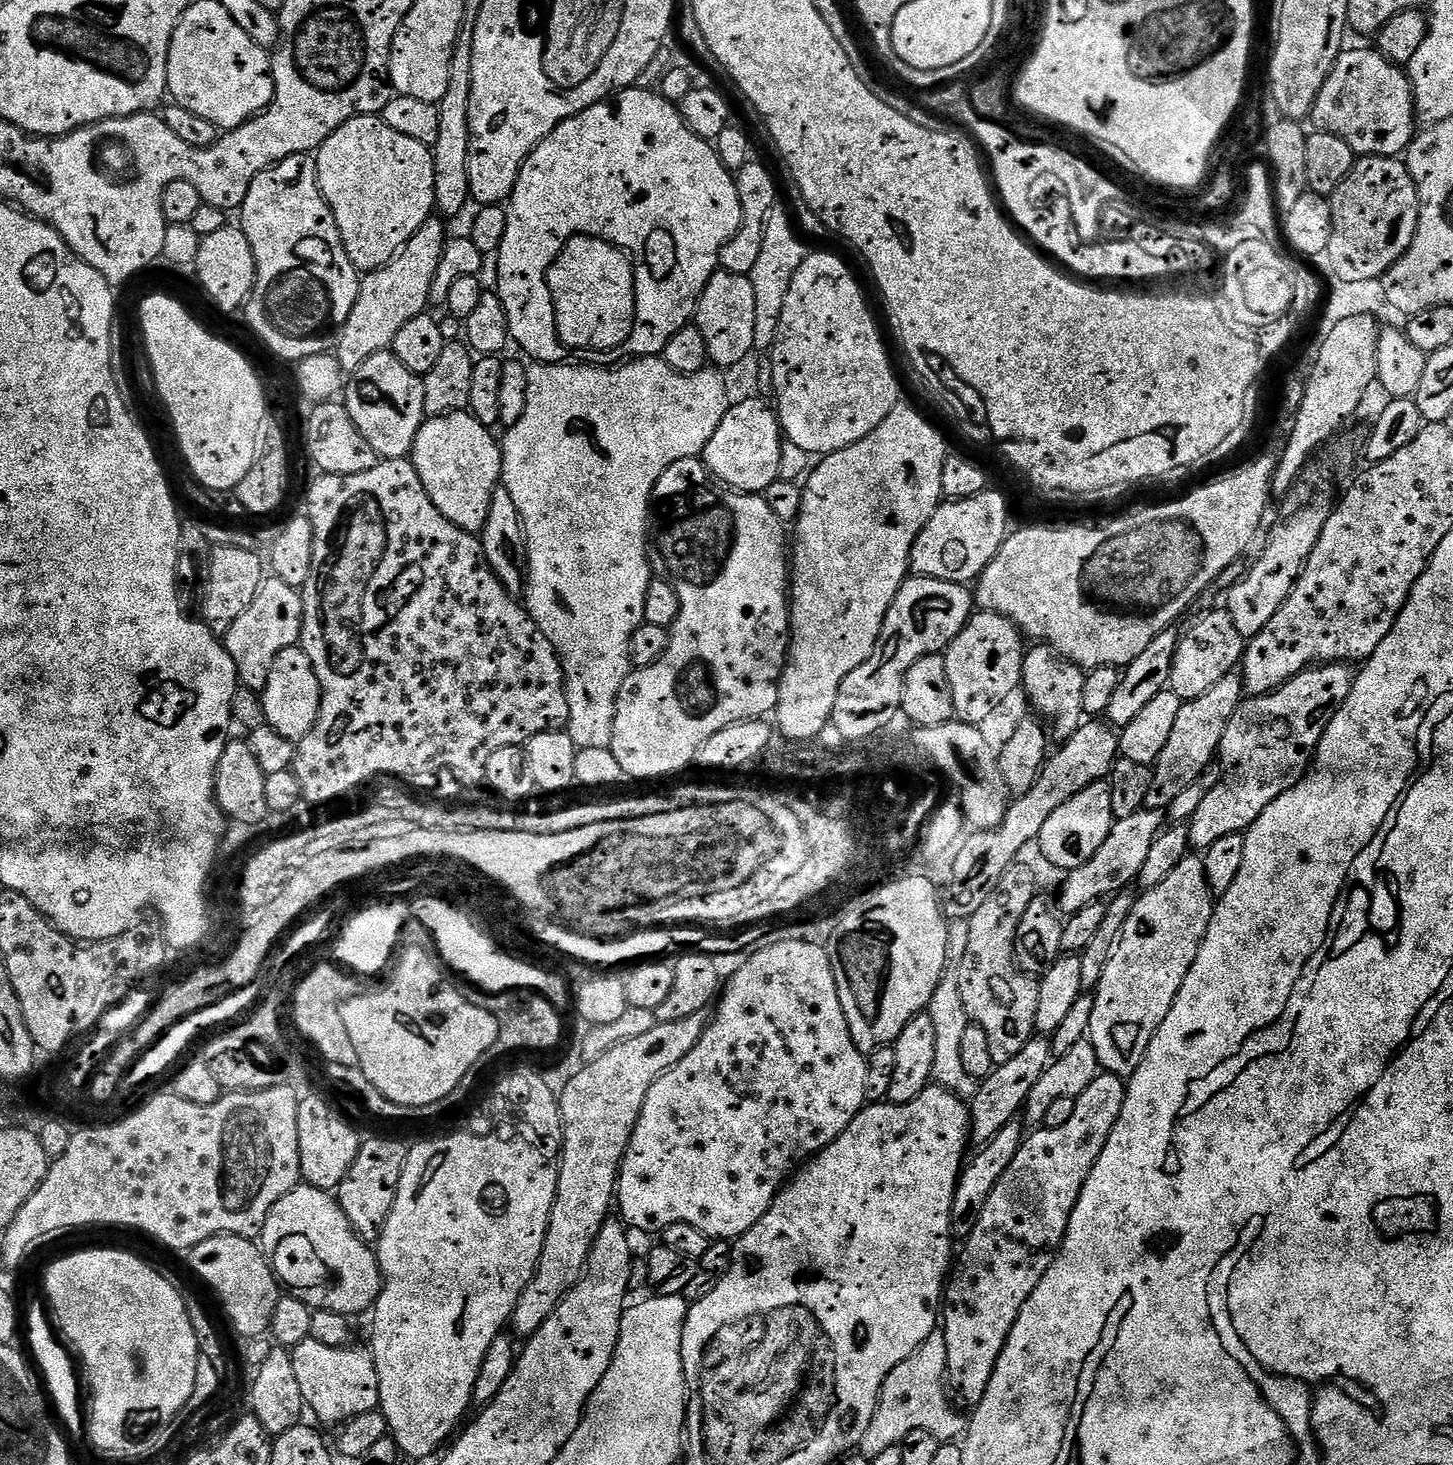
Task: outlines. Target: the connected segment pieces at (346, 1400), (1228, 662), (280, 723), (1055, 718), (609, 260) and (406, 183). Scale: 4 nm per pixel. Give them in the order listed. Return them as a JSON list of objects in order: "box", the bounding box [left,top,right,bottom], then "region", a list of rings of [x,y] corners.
[{"box":[291,1339,380,1426],"region":[[[311,1339],[291,1349],[295,1377],[307,1411],[313,1412],[324,1424],[343,1426],[356,1416],[375,1412],[380,1407],[380,1383],[378,1370],[367,1347],[322,1346]]]},{"box":[1170,610,1245,702],"region":[[[1227,610],[1202,613],[1189,626],[1188,633],[1177,639],[1170,691],[1178,694],[1181,702],[1202,698],[1202,694],[1211,690],[1220,679],[1226,678],[1226,674],[1237,671],[1244,659],[1245,647],[1245,638],[1238,634]]]},{"box":[262,648,320,742],"region":[[[287,648],[282,650],[282,654],[278,654],[278,658],[274,658],[274,666],[270,666],[262,699],[266,723],[275,732],[282,734],[282,738],[299,742],[311,730],[320,709],[320,683],[318,674],[314,674],[314,666],[303,648]]]},{"box":[1020,642,1086,741],"region":[[[1043,642],[1033,643],[1025,651],[1024,666],[1020,670],[1022,689],[1024,688],[1025,694],[1028,695],[1029,702],[1041,712],[1039,715],[1042,717],[1043,723],[1050,729],[1050,736],[1053,741],[1068,740],[1080,729],[1081,724],[1085,723],[1086,717],[1082,706],[1082,686],[1085,675],[1085,669],[1081,668],[1079,664],[1073,664],[1071,660],[1059,656],[1050,645]]]},{"box":[548,236,636,353],"region":[[[575,236],[548,268],[555,324],[564,347],[597,353],[623,347],[636,320],[636,280],[627,253],[594,236]]]},{"box":[315,116,436,274],"region":[[[355,116],[350,118],[350,122],[338,126],[338,130],[334,130],[334,134],[330,134],[330,138],[326,138],[326,142],[315,153],[315,158],[316,177],[320,183],[320,193],[324,195],[324,201],[328,203],[334,214],[334,222],[338,226],[350,262],[361,274],[376,272],[379,268],[387,266],[404,249],[406,242],[410,242],[410,238],[416,233],[418,226],[422,226],[422,222],[426,222],[433,215],[436,195],[434,194],[434,162],[432,161],[431,147],[422,142],[414,142],[414,138],[406,138],[406,134],[398,134],[398,130],[390,130],[390,126],[386,126],[386,122],[380,116]]]}]

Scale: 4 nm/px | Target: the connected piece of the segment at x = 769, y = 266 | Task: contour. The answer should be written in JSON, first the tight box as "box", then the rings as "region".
{"box":[750,204,808,353],"region":[[[777,204],[767,214],[761,256],[758,257],[757,264],[750,274],[751,286],[754,288],[754,350],[757,353],[771,351],[773,343],[776,341],[783,303],[786,302],[786,292],[790,288],[790,279],[797,273],[808,255],[808,250],[804,248],[792,230],[787,212],[782,208]]]}

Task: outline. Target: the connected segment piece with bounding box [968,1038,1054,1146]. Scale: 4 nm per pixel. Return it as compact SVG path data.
M1033 1038L1020 1053L1014 1054L1010 1062L997 1064L985 1080L979 1081L974 1098L970 1101L968 1118L970 1121L970 1140L973 1145L983 1146L1006 1126L1006 1122L1017 1119L1018 1113L1023 1109L1030 1090L1038 1083L1038 1078L1052 1063L1052 1045L1047 1039Z

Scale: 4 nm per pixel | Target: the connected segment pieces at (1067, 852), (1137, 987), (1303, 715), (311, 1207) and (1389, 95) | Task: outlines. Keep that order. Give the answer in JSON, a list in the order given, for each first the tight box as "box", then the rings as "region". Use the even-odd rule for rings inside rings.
[{"box":[1038,782,1114,870],"region":[[[1097,782],[1086,786],[1074,798],[1070,798],[1042,826],[1038,837],[1040,852],[1056,868],[1071,870],[1090,862],[1098,854],[1098,846],[1106,842],[1110,834],[1114,817],[1112,814],[1112,785],[1108,782]]]},{"box":[1087,855,1214,1078],"region":[[[1195,855],[1185,856],[1163,882],[1147,889],[1144,896],[1137,899],[1110,962],[1102,974],[1100,985],[1094,989],[1096,1001],[1094,1014],[1090,1014],[1087,1039],[1092,1041],[1100,1067],[1105,1073],[1127,1078],[1134,1074],[1134,1070],[1138,1070],[1158,1026],[1162,1026],[1166,1014],[1170,1014],[1170,1006],[1186,974],[1190,974],[1190,966],[1194,966],[1194,958],[1210,926],[1214,907],[1214,897],[1208,886],[1203,859]]]},{"box":[1188,663,1354,850],"region":[[[1319,663],[1308,671],[1290,678],[1282,687],[1267,692],[1264,696],[1254,696],[1245,699],[1238,706],[1234,718],[1230,718],[1230,726],[1226,726],[1226,734],[1220,743],[1218,753],[1218,768],[1222,773],[1214,790],[1206,794],[1202,806],[1194,810],[1188,824],[1188,842],[1193,849],[1203,850],[1214,846],[1218,838],[1226,838],[1226,834],[1235,832],[1247,833],[1252,823],[1274,802],[1282,793],[1292,787],[1297,778],[1303,777],[1310,761],[1313,759],[1320,739],[1324,736],[1326,726],[1338,714],[1340,707],[1352,689],[1354,672],[1347,663],[1322,664]]]},{"box":[262,1183,382,1318],"region":[[[301,1183],[294,1190],[290,1190],[270,1210],[264,1223],[262,1240],[262,1251],[268,1257],[277,1281],[290,1295],[306,1302],[314,1310],[325,1308],[355,1318],[359,1312],[367,1313],[380,1297],[382,1277],[376,1253],[357,1236],[346,1214],[340,1209],[339,1199],[331,1191],[313,1188],[306,1183]]]},{"box":[1310,48,1418,157],"region":[[[1352,48],[1341,51],[1335,66],[1330,70],[1322,90],[1312,107],[1310,117],[1315,131],[1334,134],[1350,146],[1357,157],[1361,156],[1394,156],[1407,153],[1412,145],[1412,138],[1418,131],[1416,119],[1416,96],[1412,92],[1412,81],[1401,65],[1391,64],[1382,53],[1368,48]]]}]

